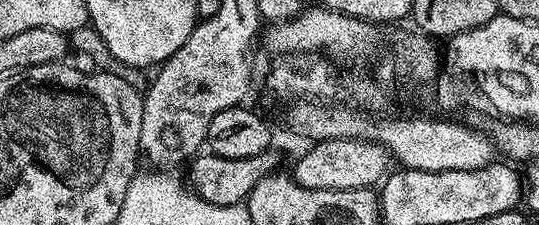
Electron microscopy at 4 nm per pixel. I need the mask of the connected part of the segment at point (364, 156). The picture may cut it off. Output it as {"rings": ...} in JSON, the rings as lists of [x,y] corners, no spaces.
{"rings":[[[321,140],[310,147],[293,169],[296,182],[309,190],[375,188],[393,168],[391,153],[370,140]]]}

